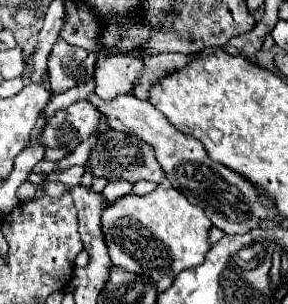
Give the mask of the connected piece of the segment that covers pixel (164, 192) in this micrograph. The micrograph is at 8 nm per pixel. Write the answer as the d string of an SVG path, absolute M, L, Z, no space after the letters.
M163 180L145 196L127 194L109 204L101 214L101 228L111 262L119 268L127 268L127 272L139 272L153 280L161 280L165 274L177 276L185 268L199 266L211 248L211 222L203 216L203 210L189 204L189 200L179 194L169 180Z

